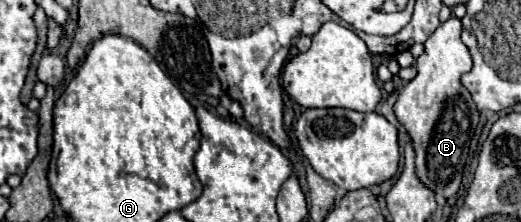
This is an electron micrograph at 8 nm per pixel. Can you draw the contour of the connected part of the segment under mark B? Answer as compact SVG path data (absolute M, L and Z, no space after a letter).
M454 16L438 26L438 30L424 44L426 52L416 58L416 70L418 70L416 78L402 88L394 104L394 114L398 122L406 128L408 138L412 140L412 146L416 152L416 176L428 190L432 190L440 198L440 206L458 194L464 164L468 158L470 140L474 136L474 130L478 126L478 116L480 116L470 92L460 84L460 76L472 68L472 56L464 46L464 42L460 40L460 32L462 32L462 24Z

